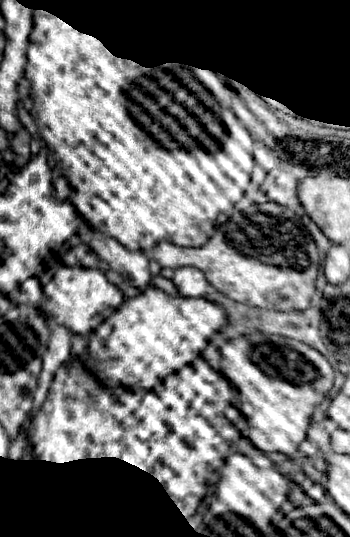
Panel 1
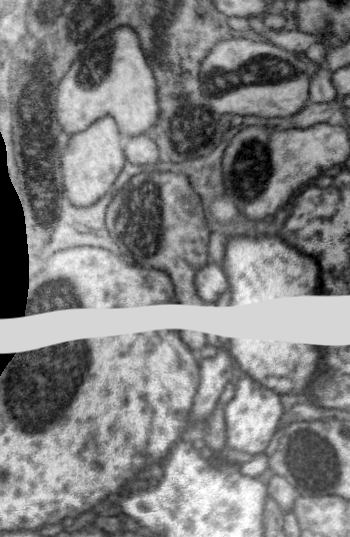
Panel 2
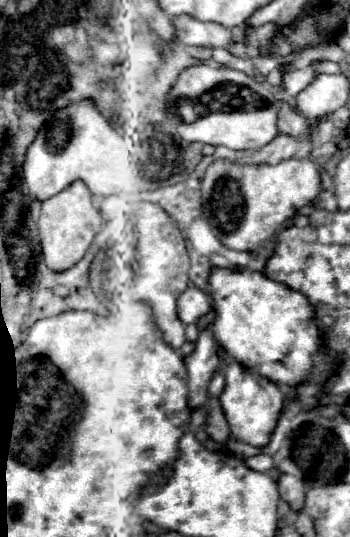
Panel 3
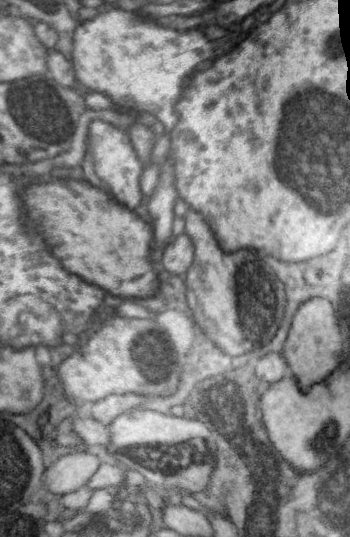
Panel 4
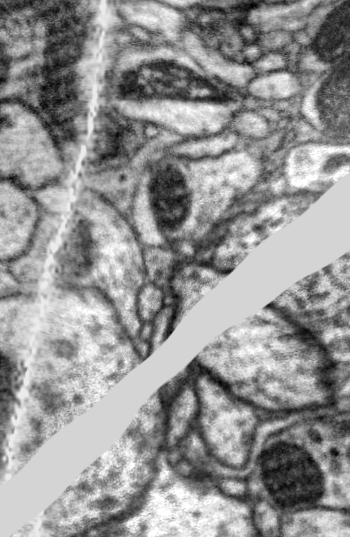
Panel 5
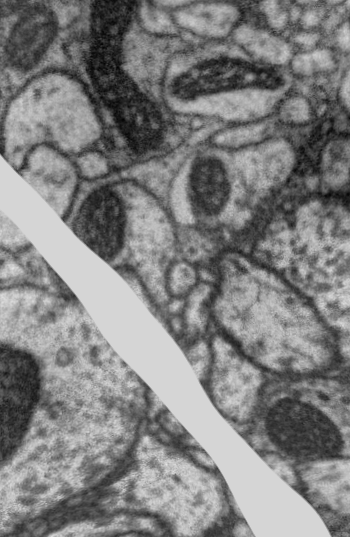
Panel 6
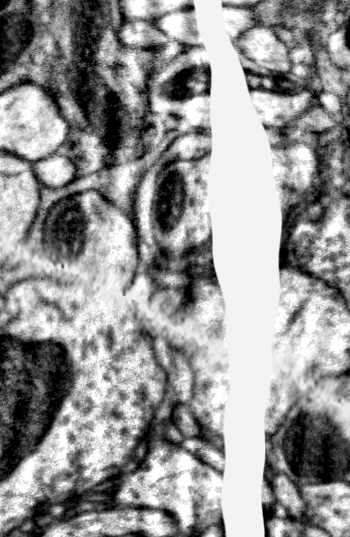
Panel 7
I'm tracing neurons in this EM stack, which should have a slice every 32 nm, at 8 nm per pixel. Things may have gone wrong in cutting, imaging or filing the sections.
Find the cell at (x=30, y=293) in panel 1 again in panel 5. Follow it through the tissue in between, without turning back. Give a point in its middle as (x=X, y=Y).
(x=231, y=487)

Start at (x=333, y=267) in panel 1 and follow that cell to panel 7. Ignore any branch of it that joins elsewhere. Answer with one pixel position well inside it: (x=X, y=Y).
(x=54, y=171)

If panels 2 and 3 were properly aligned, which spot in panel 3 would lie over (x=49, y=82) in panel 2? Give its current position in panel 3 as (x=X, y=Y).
(x=17, y=148)

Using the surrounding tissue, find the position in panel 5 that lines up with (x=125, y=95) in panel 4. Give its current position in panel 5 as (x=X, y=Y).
(x=205, y=492)

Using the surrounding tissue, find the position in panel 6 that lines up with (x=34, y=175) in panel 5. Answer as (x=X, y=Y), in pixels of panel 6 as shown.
(x=78, y=138)

